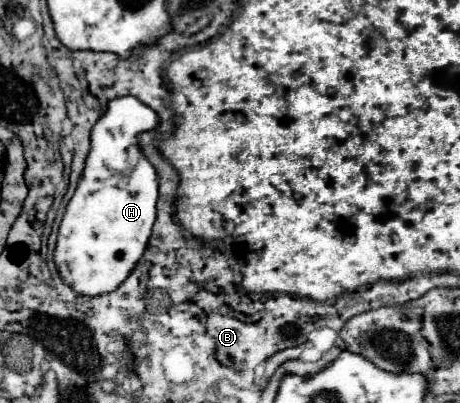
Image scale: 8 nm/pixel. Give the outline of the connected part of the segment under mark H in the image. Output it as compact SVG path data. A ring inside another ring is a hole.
M121 97L109 101L107 113L95 123L91 131L89 159L85 163L85 171L77 185L77 191L65 209L54 251L54 262L62 280L79 295L99 297L121 287L147 249L151 227L155 223L159 183L153 165L145 159L137 145L137 135L155 129L157 121L157 113L135 97Z

